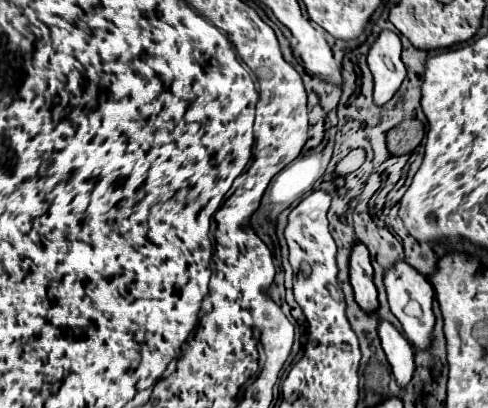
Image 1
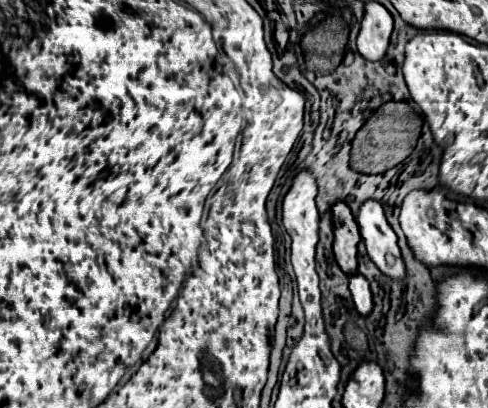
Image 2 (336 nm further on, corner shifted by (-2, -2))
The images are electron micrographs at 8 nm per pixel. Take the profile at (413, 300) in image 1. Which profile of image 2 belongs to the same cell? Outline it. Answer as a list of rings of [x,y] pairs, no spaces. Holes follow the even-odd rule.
[[[366,201],[360,207],[360,213],[356,217],[360,235],[366,243],[368,257],[378,265],[386,277],[394,277],[394,281],[402,281],[406,277],[406,263],[402,261],[400,249],[398,249],[398,237],[388,225],[384,217],[384,209],[378,201]]]

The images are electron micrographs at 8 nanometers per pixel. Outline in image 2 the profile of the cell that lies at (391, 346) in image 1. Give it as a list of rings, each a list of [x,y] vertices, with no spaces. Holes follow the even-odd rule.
[[[352,275],[350,277],[350,291],[352,291],[352,299],[354,299],[358,313],[362,317],[368,317],[368,313],[372,313],[372,307],[374,307],[368,281],[362,275]]]

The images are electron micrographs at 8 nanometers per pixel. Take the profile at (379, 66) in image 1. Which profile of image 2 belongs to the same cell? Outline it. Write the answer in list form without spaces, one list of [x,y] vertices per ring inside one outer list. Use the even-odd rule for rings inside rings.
[[[374,1],[366,3],[366,13],[358,33],[358,53],[366,61],[384,59],[390,45],[392,29],[394,29],[392,15],[380,3]]]

